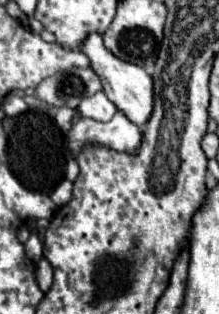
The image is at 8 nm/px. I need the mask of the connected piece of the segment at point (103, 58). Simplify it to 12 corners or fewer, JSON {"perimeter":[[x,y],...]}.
{"perimeter":[[101,34],[81,48],[105,96],[137,126],[151,116],[153,80],[117,58]]}

